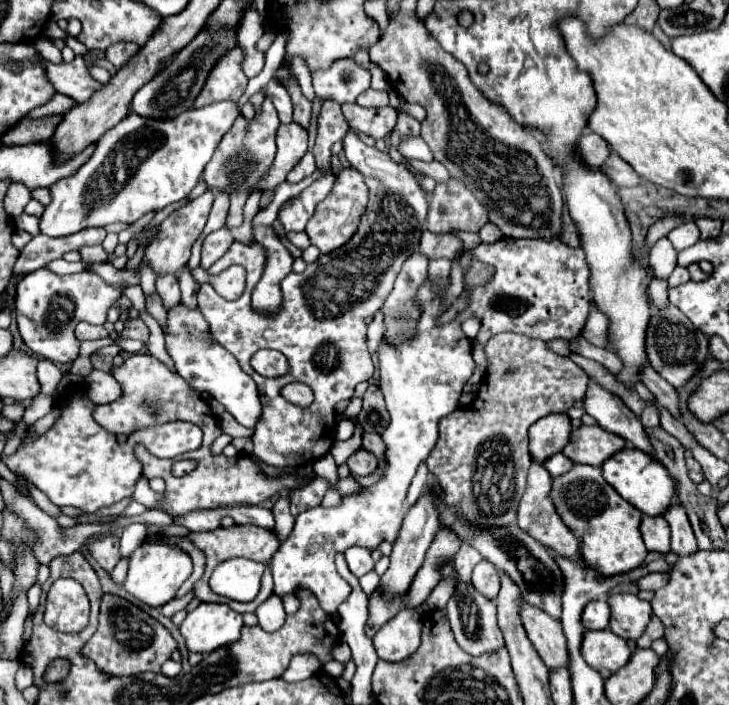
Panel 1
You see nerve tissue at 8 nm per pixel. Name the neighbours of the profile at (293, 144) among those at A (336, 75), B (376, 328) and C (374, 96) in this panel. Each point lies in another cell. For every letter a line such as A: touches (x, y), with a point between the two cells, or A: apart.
A: apart
B: apart
C: apart

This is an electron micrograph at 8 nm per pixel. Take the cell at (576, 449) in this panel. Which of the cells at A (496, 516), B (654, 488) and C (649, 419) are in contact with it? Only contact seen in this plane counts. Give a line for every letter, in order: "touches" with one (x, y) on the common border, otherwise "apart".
A: apart
B: touches (611, 455)
C: apart

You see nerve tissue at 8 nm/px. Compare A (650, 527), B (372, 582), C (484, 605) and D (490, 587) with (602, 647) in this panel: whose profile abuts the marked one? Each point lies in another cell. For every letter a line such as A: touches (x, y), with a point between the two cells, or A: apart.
A: apart
B: apart
C: apart
D: apart

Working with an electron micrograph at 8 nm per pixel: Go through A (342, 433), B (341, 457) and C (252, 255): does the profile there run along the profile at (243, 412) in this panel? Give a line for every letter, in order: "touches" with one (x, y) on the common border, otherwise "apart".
A: apart
B: apart
C: touches (236, 361)

